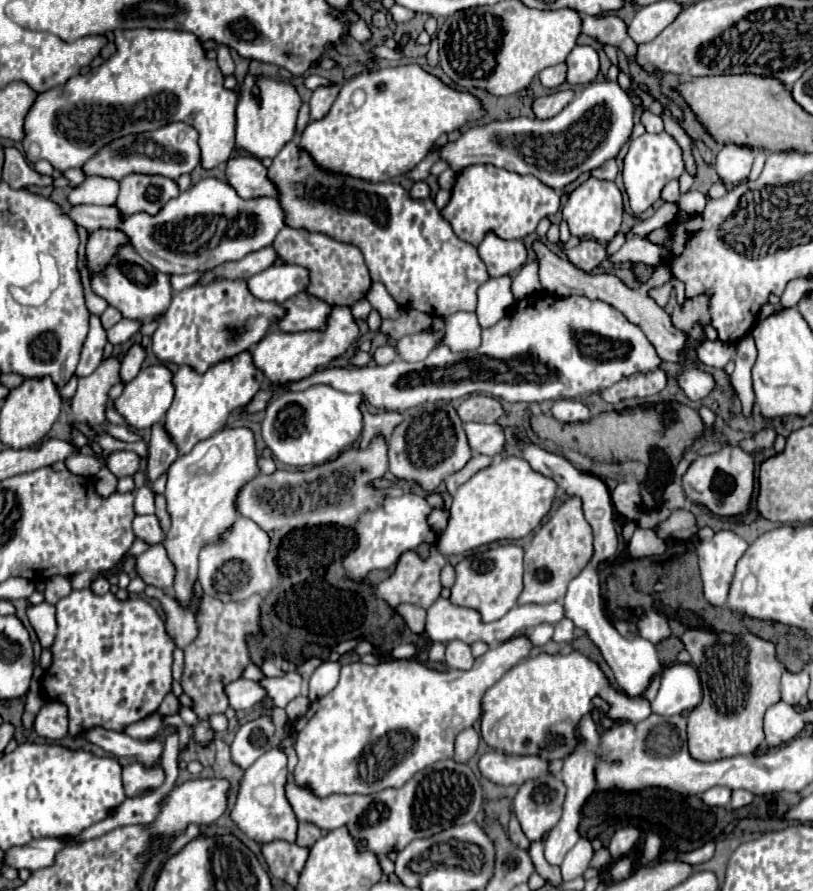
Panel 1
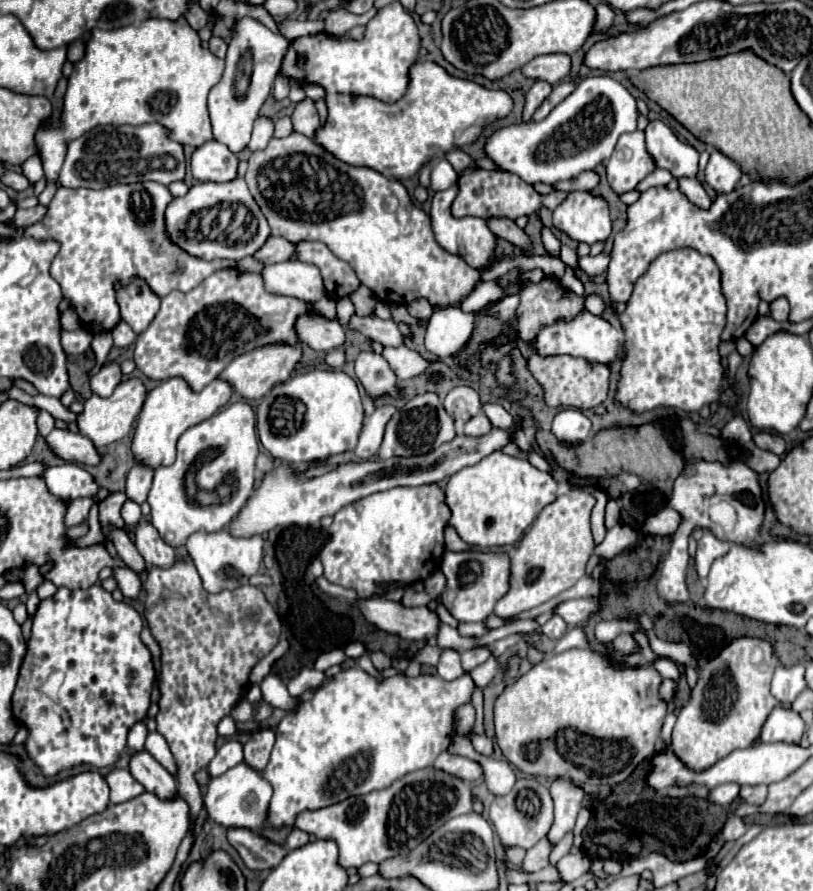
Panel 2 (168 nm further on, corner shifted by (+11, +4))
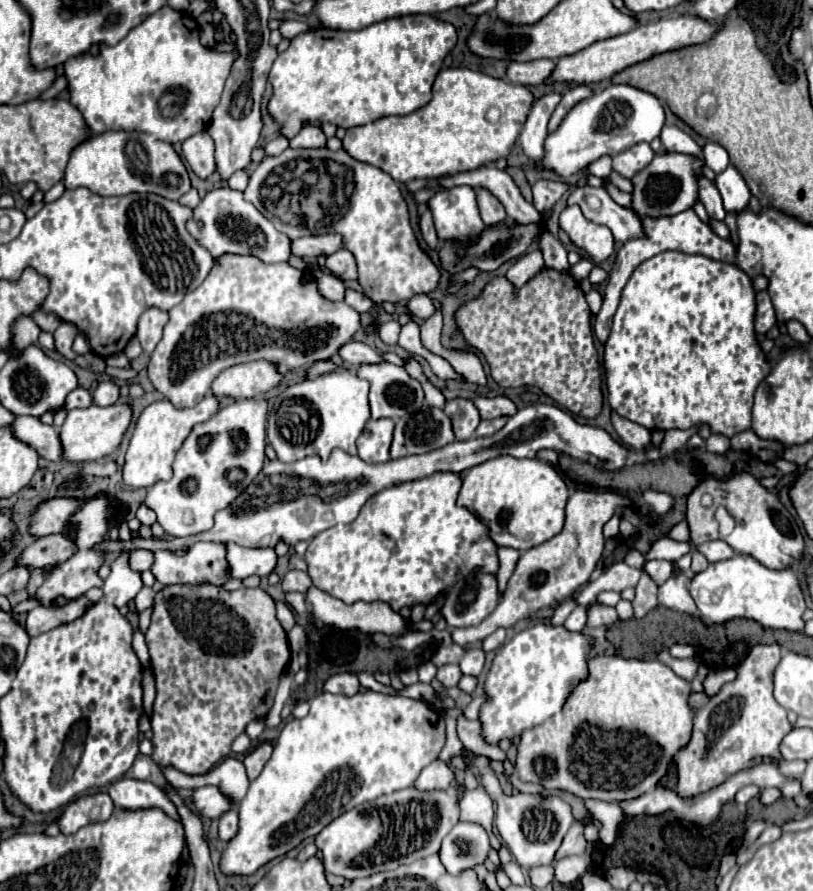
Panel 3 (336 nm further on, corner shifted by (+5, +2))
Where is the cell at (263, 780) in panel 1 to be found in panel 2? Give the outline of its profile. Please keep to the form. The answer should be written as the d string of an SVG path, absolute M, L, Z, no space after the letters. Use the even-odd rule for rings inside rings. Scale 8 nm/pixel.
M241 763L225 771L221 777L213 777L209 781L205 793L205 807L209 817L227 829L245 827L251 831L263 831L267 827L265 817L269 813L271 795L273 787L269 785L269 781L265 781L265 777L261 777L261 771L249 767L247 763Z

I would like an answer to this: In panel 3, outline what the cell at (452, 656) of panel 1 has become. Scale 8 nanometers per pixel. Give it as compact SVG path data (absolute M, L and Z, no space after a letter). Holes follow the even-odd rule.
M453 663L453 665L443 665L437 669L437 679L445 685L445 687L455 687L461 679L461 671L459 667Z

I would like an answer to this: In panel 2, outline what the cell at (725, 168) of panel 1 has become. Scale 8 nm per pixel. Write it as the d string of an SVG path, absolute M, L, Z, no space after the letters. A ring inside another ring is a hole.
M711 149L709 153L711 153L711 157L709 157L709 163L705 169L705 183L711 189L715 189L717 193L733 191L739 183L741 173L743 173L741 167L717 149Z

